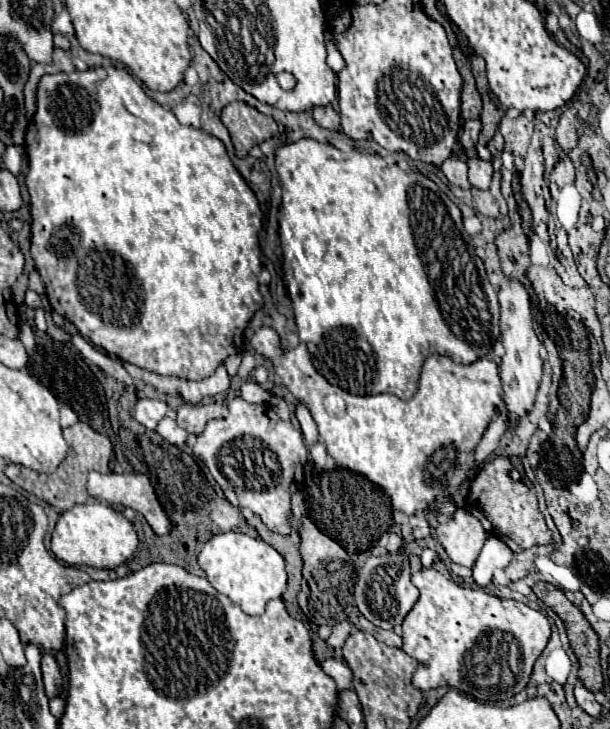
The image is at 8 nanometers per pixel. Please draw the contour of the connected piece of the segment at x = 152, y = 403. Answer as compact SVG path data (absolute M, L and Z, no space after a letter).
M140 398L134 406L134 418L154 430L158 426L158 422L168 414L168 404L164 400L156 400L156 398Z

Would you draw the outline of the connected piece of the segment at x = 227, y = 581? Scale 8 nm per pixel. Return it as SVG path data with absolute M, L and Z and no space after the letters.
M240 532L212 536L198 554L198 564L206 572L208 582L250 616L260 616L266 602L280 598L286 590L284 558L264 540L250 538Z

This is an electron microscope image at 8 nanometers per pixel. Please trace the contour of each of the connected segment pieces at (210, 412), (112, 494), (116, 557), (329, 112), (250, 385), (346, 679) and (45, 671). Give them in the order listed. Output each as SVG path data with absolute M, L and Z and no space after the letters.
M184 402L176 410L176 422L192 434L200 434L208 420L224 418L226 414L228 414L228 408L220 402L212 402L212 404L186 404Z
M90 472L88 474L88 492L90 492L90 496L94 496L98 500L106 500L108 504L122 504L122 506L128 506L128 508L140 512L146 518L146 522L150 524L150 528L154 530L154 534L158 534L158 536L164 536L174 528L174 524L170 524L170 516L166 516L166 510L162 508L158 496L154 492L154 486L150 484L150 478L146 474L138 474L138 472L126 472L126 474Z
M100 502L76 504L70 510L62 512L54 526L50 544L50 550L58 560L70 566L94 566L94 568L116 568L124 564L128 558L132 558L136 548L138 538L130 520L126 520L122 512Z
M322 106L322 108L312 108L312 118L316 124L328 130L340 130L340 116L332 106Z
M246 380L246 382L242 384L242 388L238 390L238 394L240 394L246 402L250 402L250 404L266 404L266 402L270 402L270 398L272 398L272 394L270 394L268 390L264 390L258 382L250 382L250 380Z
M332 658L332 660L326 660L322 664L322 670L336 682L338 692L344 692L344 690L348 690L352 686L352 670L346 664Z
M52 654L42 656L42 676L44 676L44 686L46 686L46 696L52 698L58 694L60 684L62 684L62 674L58 668L58 662Z

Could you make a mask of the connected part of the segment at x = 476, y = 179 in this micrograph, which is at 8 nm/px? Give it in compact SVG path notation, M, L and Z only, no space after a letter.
M478 156L468 158L466 164L468 164L468 182L476 188L488 188L492 178L492 164Z

